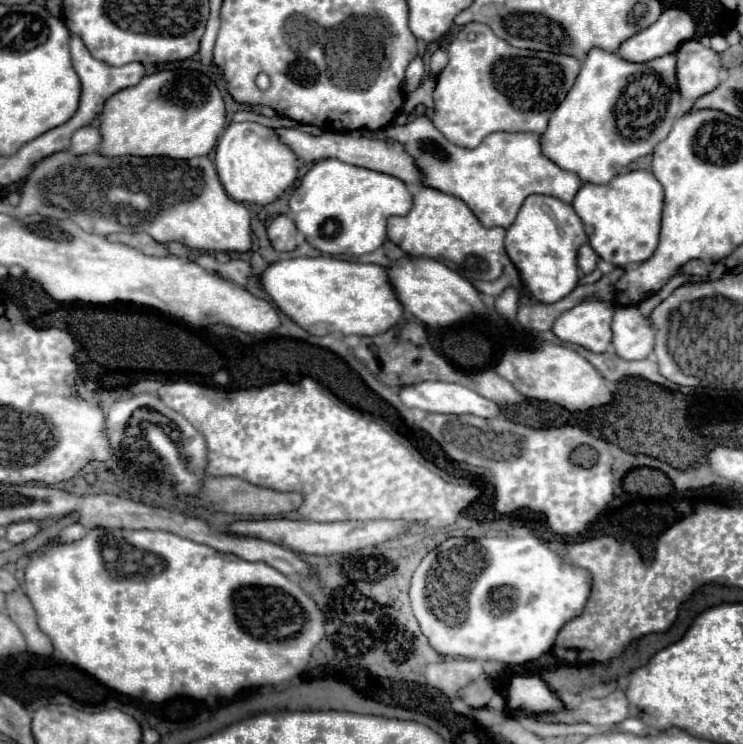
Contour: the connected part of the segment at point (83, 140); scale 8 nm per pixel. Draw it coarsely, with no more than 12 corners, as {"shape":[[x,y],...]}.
{"shape":[[98,128],[74,132],[70,154],[92,154],[100,142]]}

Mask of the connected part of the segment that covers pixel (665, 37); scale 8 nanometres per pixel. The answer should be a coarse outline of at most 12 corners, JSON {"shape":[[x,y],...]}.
{"shape":[[666,10],[616,50],[628,62],[674,52],[694,36],[684,10]]}

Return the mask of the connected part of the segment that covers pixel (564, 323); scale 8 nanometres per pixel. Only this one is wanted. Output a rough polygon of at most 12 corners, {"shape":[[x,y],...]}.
{"shape":[[610,302],[562,312],[552,332],[562,342],[606,352]]}

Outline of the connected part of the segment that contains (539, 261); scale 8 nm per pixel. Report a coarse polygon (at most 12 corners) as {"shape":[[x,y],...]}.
{"shape":[[528,196],[506,252],[528,292],[558,302],[578,284],[582,220]]}

